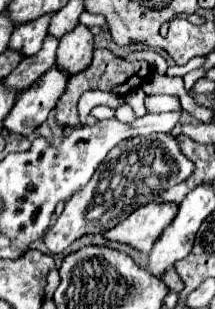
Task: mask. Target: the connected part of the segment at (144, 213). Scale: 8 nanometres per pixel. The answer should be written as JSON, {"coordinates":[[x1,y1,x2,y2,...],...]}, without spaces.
{"coordinates":[[150,202,132,212,126,220,116,224,104,236,110,240,126,242,140,252,150,252,162,230,176,218,178,204,174,202]]}

